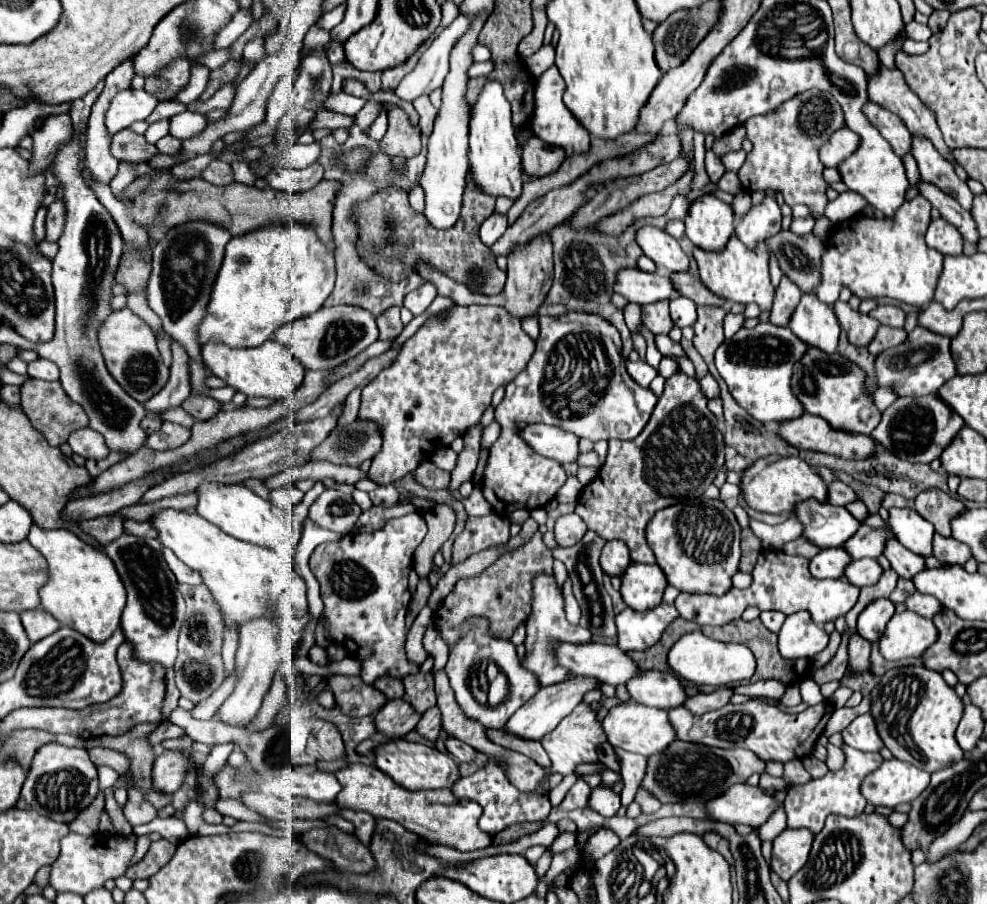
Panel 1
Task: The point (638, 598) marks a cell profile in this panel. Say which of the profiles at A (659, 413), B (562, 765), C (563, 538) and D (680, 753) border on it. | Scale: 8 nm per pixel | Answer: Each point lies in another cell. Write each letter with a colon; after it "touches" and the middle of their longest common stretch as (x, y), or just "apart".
A: touches (643, 563)
B: apart
C: apart
D: apart

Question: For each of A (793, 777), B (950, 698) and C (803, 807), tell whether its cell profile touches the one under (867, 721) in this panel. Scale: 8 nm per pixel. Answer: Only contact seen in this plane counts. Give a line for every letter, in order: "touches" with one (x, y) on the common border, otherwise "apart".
A: apart
B: touches (877, 729)
C: touches (860, 750)

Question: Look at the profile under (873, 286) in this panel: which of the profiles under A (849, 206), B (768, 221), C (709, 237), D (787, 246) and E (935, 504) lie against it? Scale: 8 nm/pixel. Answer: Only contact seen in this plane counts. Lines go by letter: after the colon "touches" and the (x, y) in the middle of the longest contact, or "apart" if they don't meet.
A: touches (848, 218)
B: apart
C: apart
D: touches (821, 266)
E: apart

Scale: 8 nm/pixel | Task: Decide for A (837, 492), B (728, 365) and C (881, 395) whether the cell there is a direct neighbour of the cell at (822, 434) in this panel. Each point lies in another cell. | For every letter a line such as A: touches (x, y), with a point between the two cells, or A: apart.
A: apart
B: touches (791, 419)
C: apart

